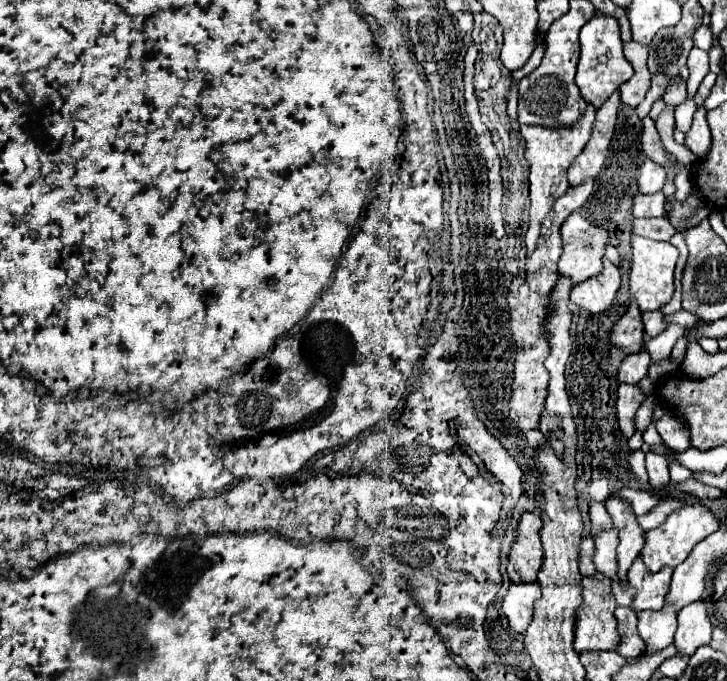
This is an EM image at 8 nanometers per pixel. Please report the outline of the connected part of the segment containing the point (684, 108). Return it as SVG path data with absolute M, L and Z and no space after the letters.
M686 100L686 102L682 102L678 108L676 108L676 128L680 130L680 132L688 132L690 130L690 126L692 126L692 116L694 116L694 112L696 112L696 106L694 106L694 100Z

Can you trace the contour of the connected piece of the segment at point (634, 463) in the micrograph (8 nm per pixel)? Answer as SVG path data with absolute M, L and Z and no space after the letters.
M636 450L636 452L632 452L632 456L630 456L630 468L632 468L632 472L638 476L638 480L644 484L644 486L648 486L648 474L646 474L646 466L644 466L644 452L642 450Z

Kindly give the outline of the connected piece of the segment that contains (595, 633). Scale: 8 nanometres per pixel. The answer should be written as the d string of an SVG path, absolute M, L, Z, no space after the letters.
M584 576L584 608L576 614L576 638L574 650L576 652L592 652L592 650L616 650L620 644L620 634L616 628L614 618L616 600L612 596L612 580L610 578L594 578Z

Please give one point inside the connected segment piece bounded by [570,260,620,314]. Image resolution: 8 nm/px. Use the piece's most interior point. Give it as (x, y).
(596, 294)

